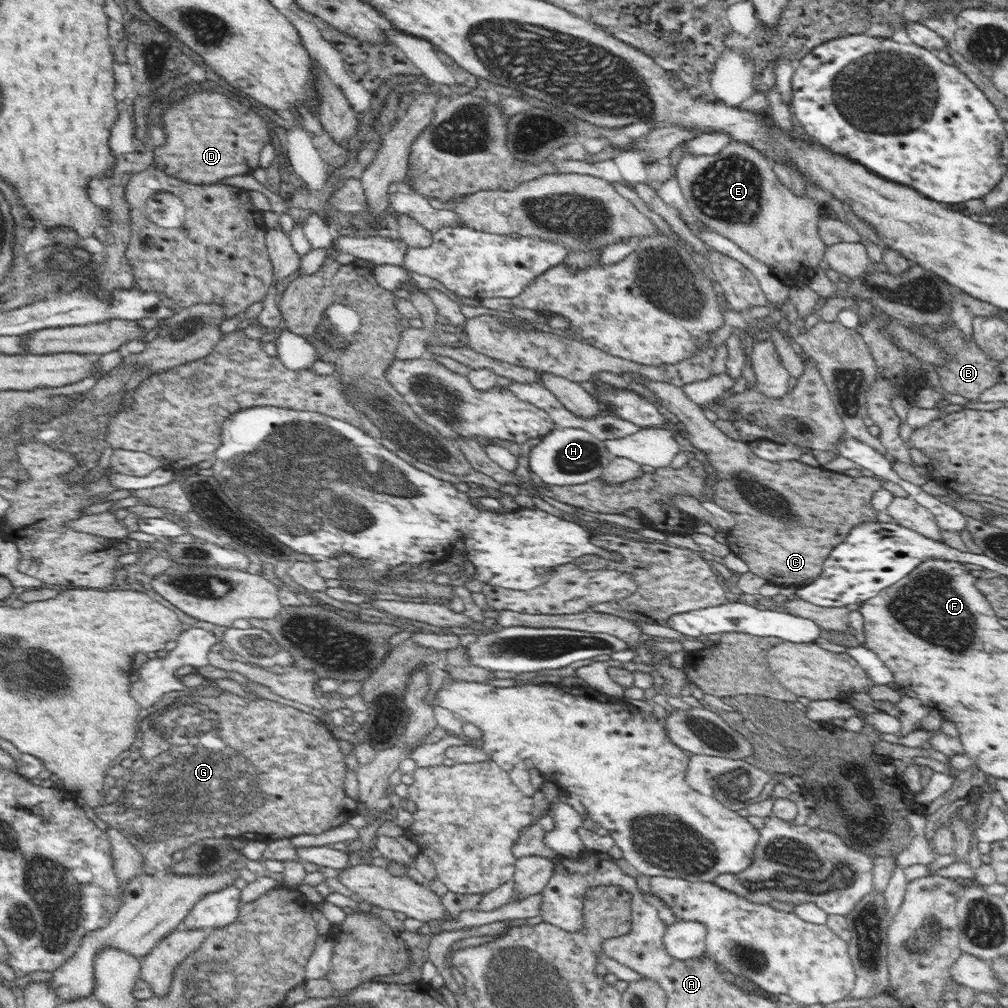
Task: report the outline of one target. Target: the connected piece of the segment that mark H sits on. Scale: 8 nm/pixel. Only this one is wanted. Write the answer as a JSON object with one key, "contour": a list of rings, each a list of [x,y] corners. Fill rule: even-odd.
{"contour":[[[556,428],[542,437],[540,444],[531,448],[529,465],[531,472],[540,476],[545,484],[574,486],[599,478],[614,457],[602,440],[584,429]]]}

